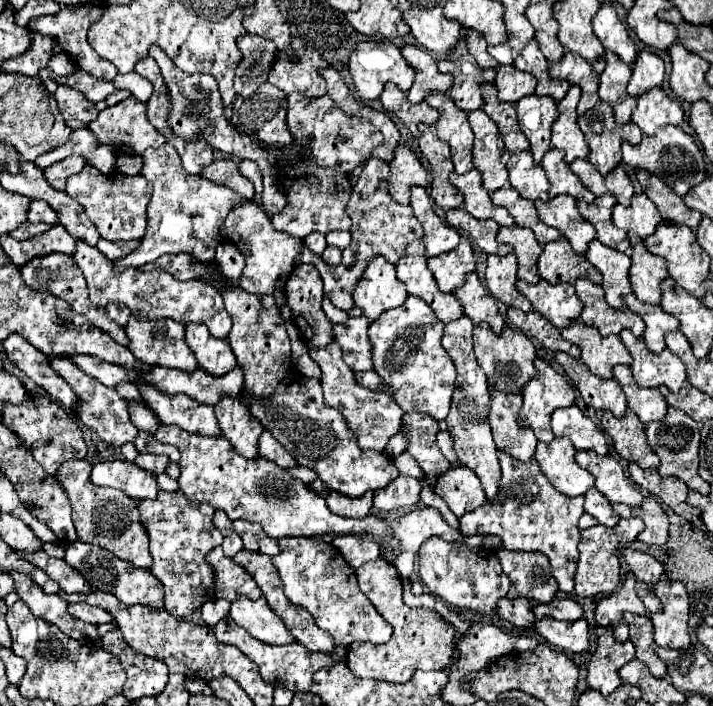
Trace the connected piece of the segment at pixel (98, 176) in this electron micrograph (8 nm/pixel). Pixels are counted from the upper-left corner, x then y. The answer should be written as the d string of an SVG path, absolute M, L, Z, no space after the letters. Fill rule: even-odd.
M86 164L82 172L68 178L66 192L86 208L88 218L98 228L100 236L106 240L140 240L146 232L146 206L152 196L152 186L144 176L126 176L114 170L110 176L104 176L94 166Z

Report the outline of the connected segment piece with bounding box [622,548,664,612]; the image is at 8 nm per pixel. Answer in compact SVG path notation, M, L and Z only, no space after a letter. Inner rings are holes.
M626 548L622 556L628 562L632 574L636 576L636 592L642 598L648 612L662 612L662 604L652 594L652 588L656 586L658 580L664 578L664 566L652 556L638 550L630 550L630 548Z

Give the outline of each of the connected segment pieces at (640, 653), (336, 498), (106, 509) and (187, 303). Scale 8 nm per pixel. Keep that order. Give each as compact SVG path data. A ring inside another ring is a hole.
M626 612L624 620L630 626L630 642L636 646L636 658L642 660L656 678L664 678L666 664L654 652L654 634L652 634L654 626L652 626L650 618L646 614L636 616L636 614Z
M314 480L308 484L310 488L314 488L314 492L322 494L322 498L326 498L326 504L330 510L334 510L334 514L344 516L344 518L364 518L370 514L372 510L372 496L374 494L364 494L362 498L346 498L342 494L334 494L334 490L326 490L322 482Z
M70 460L58 472L58 480L64 486L70 504L72 504L72 520L82 542L90 542L110 550L114 556L122 560L130 560L140 568L150 568L150 552L148 552L148 534L140 522L140 514L136 502L122 494L122 490L114 488L98 488L90 482L92 464L88 460Z
M78 242L74 260L88 282L90 302L94 306L106 306L108 302L120 302L120 304L128 306L132 316L136 316L138 320L172 318L182 324L192 324L192 322L206 324L210 334L220 340L224 340L232 328L232 320L230 320L228 312L224 310L220 292L202 280L180 282L174 276L170 276L158 268L152 272L142 272L138 268L116 270L116 264L112 260L108 260L104 254L98 254L98 248L90 246L86 242Z

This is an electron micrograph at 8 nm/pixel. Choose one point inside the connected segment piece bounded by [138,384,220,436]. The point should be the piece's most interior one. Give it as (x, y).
(185, 413)

